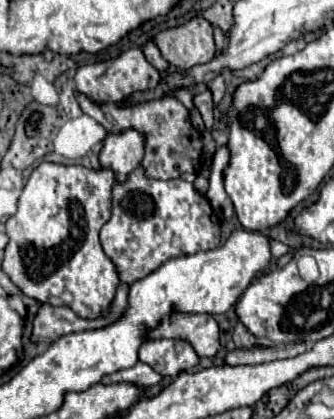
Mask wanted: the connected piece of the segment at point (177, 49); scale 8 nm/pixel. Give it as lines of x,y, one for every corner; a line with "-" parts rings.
191,19
189,23
167,29
155,37
163,59
177,69
191,69
215,57
213,27
205,19

